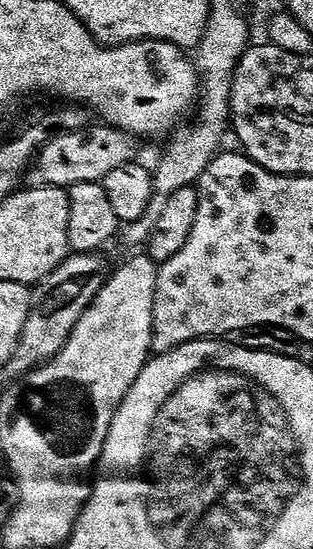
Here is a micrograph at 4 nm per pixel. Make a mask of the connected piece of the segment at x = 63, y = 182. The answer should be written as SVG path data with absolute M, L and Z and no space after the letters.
M92 122L87 126L67 129L52 136L50 142L46 142L42 150L38 150L28 168L28 173L24 175L23 183L30 188L65 190L82 182L99 184L104 181L106 174L118 170L118 166L126 166L137 159L136 144L137 137L103 122Z

